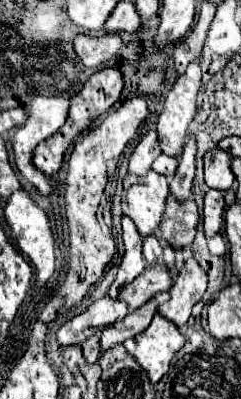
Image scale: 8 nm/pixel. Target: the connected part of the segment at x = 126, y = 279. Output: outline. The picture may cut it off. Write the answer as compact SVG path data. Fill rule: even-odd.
M123 217L121 225L123 225L125 255L121 259L119 273L117 273L117 277L113 281L113 285L109 287L109 297L111 299L117 299L121 287L131 283L135 277L139 277L143 273L143 269L145 269L145 261L143 261L143 255L141 255L141 237L137 233L135 223L129 217Z

